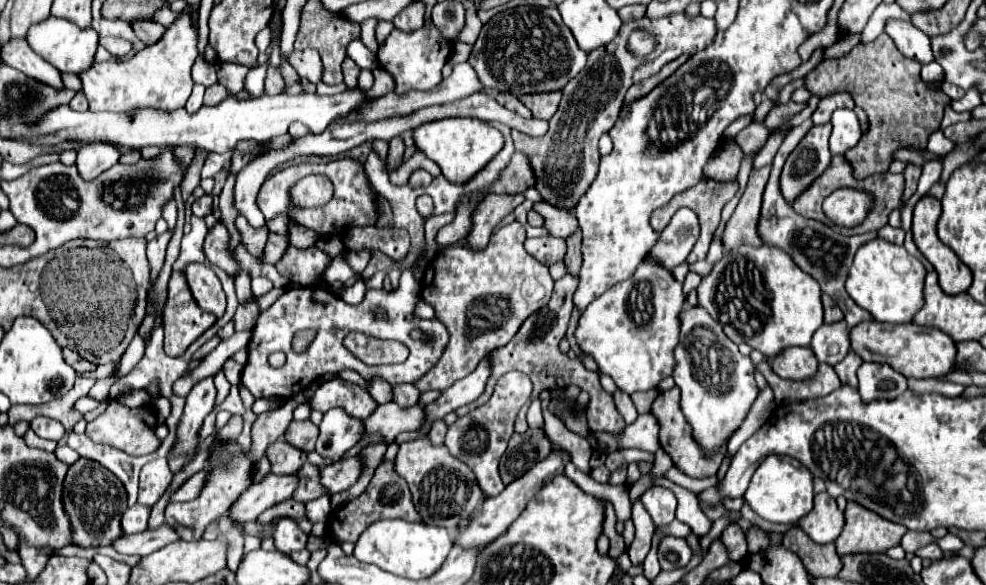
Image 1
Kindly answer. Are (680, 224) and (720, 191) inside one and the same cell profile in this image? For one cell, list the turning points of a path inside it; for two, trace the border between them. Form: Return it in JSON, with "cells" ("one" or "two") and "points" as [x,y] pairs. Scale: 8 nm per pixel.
{"cells":"two","points":[[659,233],[666,228],[672,216],[680,208],[688,207],[696,213],[700,225],[700,235],[692,251],[688,254],[686,261]]}

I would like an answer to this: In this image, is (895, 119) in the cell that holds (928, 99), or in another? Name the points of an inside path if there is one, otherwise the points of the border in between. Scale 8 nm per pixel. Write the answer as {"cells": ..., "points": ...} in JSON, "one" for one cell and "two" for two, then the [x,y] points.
{"cells":"one","points":[[913,109]]}

